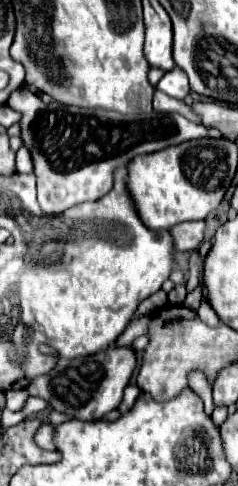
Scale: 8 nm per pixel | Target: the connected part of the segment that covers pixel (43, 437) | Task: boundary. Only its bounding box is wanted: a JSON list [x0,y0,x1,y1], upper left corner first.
[34,424,54,450]

